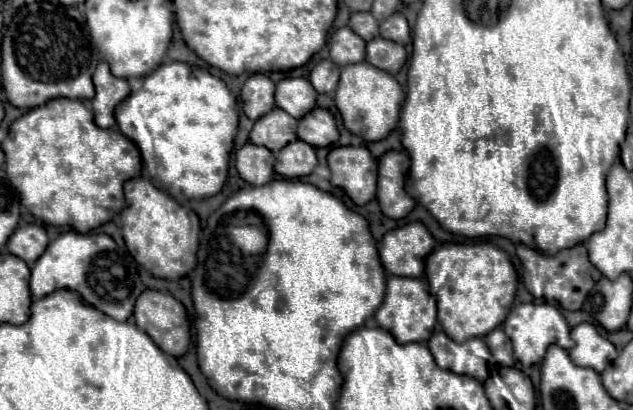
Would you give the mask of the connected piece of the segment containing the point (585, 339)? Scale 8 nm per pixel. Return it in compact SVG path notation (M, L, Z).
M581 323L573 327L571 339L575 341L575 347L569 351L569 355L575 365L591 367L601 373L617 357L615 345L601 337L591 323Z

